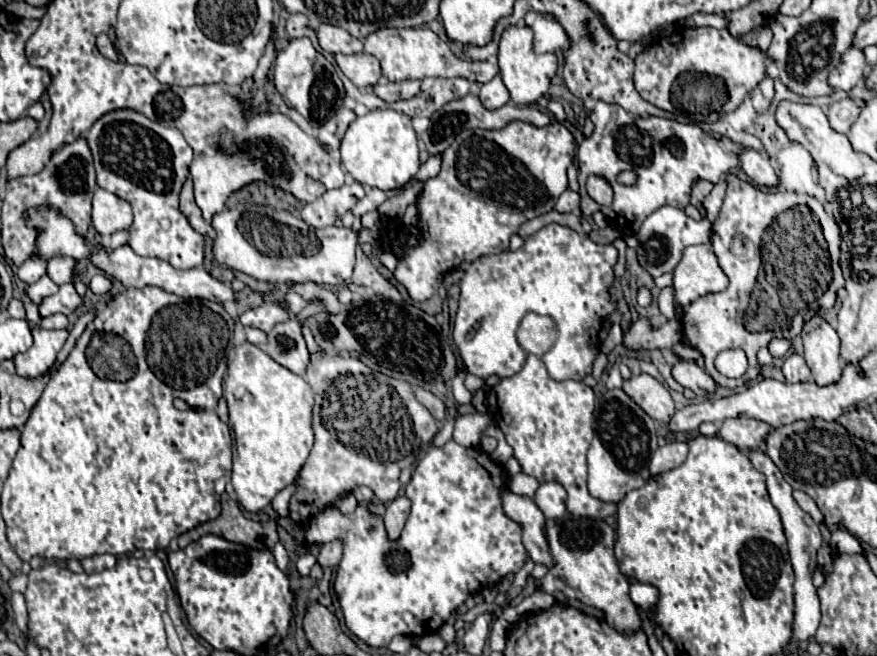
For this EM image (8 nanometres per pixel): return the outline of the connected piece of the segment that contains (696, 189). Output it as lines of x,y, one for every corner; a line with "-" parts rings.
699,180
692,188
690,204
698,207
703,199
712,191
714,184
707,180

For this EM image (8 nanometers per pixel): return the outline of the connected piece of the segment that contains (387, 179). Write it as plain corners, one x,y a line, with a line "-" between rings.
375,109
357,117
341,139
341,163
351,177
363,185
379,187
383,191
401,187
415,177
419,169
417,135
411,127
411,117
393,109

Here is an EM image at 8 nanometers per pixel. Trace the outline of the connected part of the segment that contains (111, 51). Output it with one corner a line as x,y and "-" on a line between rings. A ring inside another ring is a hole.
97,37
97,49
99,49
99,53
105,55
107,59
117,61
117,51
115,51
115,47
113,47
113,43
111,43
109,37

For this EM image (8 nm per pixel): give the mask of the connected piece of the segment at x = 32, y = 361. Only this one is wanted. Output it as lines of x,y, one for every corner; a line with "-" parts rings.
33,329
33,347
27,349
25,353
19,353
13,357
15,369
21,377
37,377
43,375
51,369
59,349
63,347
67,339
65,329

